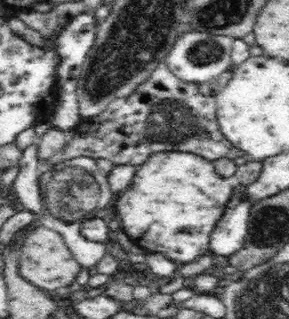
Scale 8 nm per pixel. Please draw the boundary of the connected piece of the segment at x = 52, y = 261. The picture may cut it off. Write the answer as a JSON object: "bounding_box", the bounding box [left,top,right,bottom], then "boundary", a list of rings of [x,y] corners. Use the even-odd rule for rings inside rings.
{"bounding_box":[19,223,81,294],"boundary":[[[38,223],[33,230],[27,232],[23,242],[19,264],[20,274],[24,274],[23,277],[28,278],[28,282],[51,293],[60,294],[62,288],[66,292],[67,287],[78,278],[81,264],[74,260],[74,255],[70,254],[60,233]]]}

